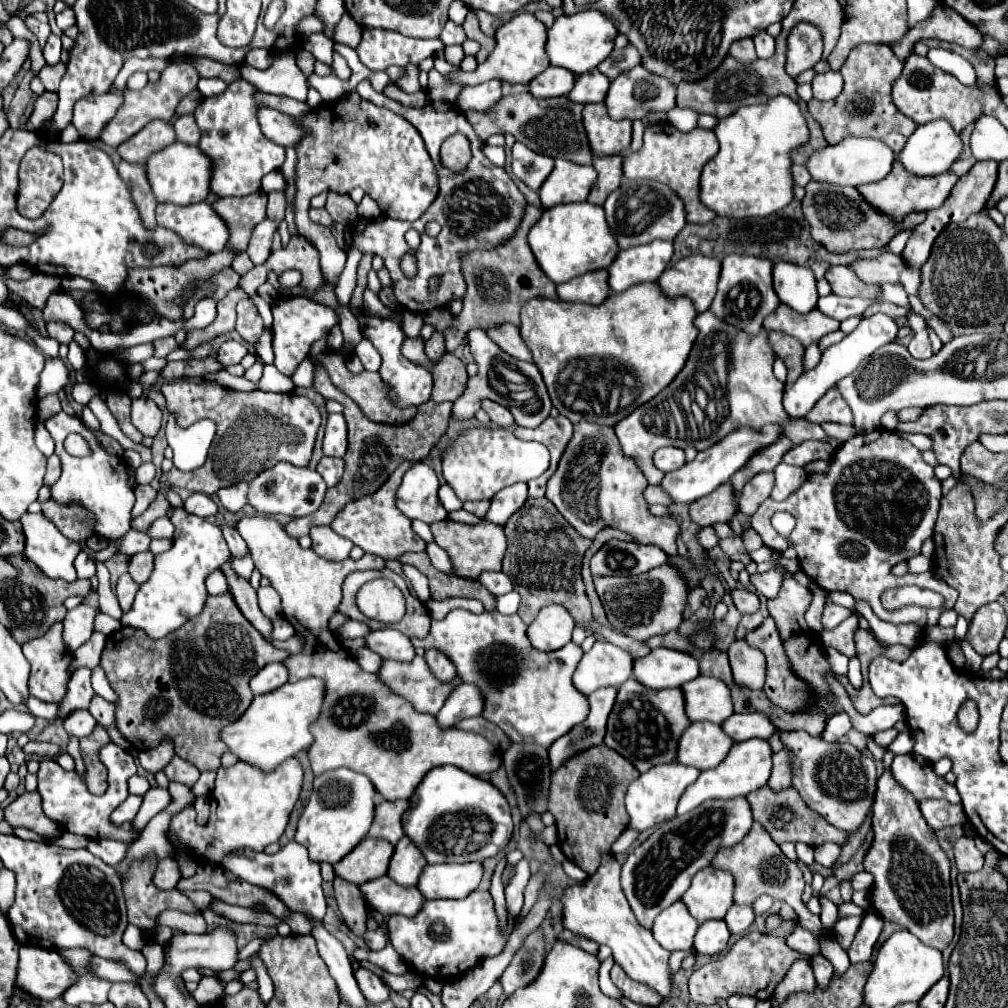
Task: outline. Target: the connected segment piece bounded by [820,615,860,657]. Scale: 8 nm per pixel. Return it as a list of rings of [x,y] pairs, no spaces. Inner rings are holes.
[[[858,615],[848,617],[832,631],[820,631],[820,639],[824,645],[838,649],[846,657],[856,657],[856,645],[854,645],[854,633],[858,629]]]

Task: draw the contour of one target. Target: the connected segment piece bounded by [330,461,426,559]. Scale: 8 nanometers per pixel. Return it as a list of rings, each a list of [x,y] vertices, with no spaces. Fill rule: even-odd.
[[[404,461],[396,473],[392,473],[392,477],[382,485],[380,491],[376,491],[374,495],[362,497],[360,501],[352,501],[348,507],[344,507],[342,513],[338,513],[338,517],[332,521],[332,529],[350,539],[354,545],[362,547],[364,553],[372,553],[378,555],[382,559],[396,559],[402,553],[408,551],[426,551],[426,541],[420,539],[414,531],[412,531],[412,521],[400,513],[400,509],[396,507],[396,489],[404,477],[404,473],[412,467],[412,461]]]

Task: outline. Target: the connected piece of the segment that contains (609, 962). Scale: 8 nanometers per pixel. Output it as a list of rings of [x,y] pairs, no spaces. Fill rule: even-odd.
[[[608,957],[608,959],[602,963],[602,967],[600,967],[600,989],[602,989],[606,995],[618,999],[618,997],[622,997],[622,993],[620,993],[620,989],[612,983],[612,979],[610,979],[610,969],[612,969],[612,965],[614,965],[614,959],[612,959],[612,957]]]

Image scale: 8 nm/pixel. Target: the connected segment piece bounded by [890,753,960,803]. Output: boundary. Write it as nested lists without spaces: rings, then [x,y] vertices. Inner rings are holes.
[[[918,753],[894,755],[892,761],[894,779],[910,791],[918,801],[922,799],[946,799],[960,803],[960,795],[952,783],[946,783],[944,777],[938,777],[932,769],[932,763],[920,757]]]

